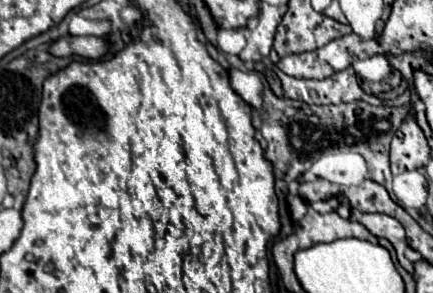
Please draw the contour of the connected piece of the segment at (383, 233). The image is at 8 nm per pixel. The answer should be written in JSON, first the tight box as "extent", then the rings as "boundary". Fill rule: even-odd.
{"extent":[357,213,413,273],"boundary":[[[359,213],[357,221],[361,225],[365,225],[375,237],[385,237],[391,241],[391,245],[397,249],[399,255],[399,263],[403,269],[407,269],[409,273],[413,273],[413,263],[403,255],[405,247],[407,247],[407,239],[405,239],[405,229],[401,227],[401,223],[389,215],[379,215],[379,213]]]}

